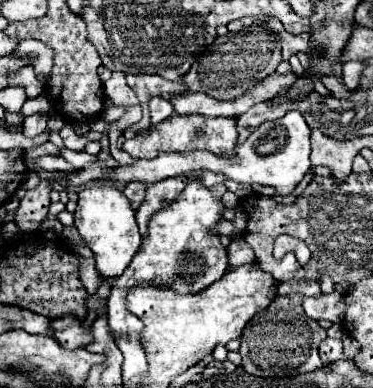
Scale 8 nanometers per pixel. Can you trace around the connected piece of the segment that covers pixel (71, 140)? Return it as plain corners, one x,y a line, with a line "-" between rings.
65,123
64,126
59,131
64,145
70,150
80,152
84,149
84,145
89,141
101,141
101,135
107,135
109,129
113,127
115,123
107,123
105,127
105,133
97,133
97,131
89,131
85,135
77,135
72,128
70,128
69,123

